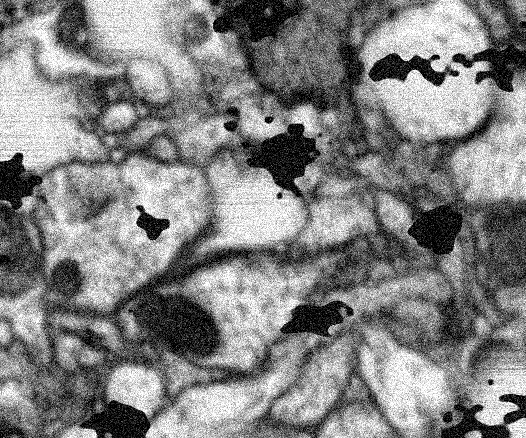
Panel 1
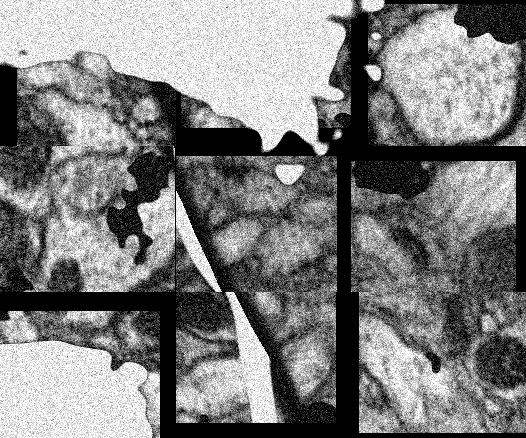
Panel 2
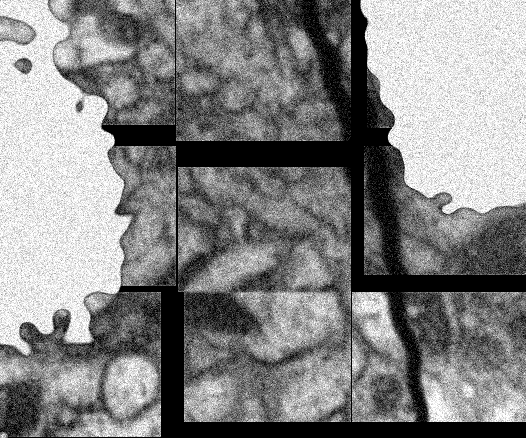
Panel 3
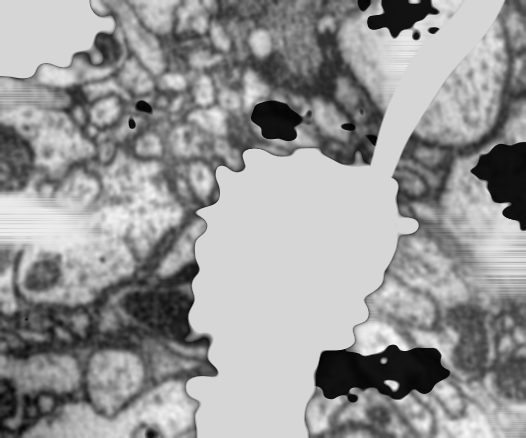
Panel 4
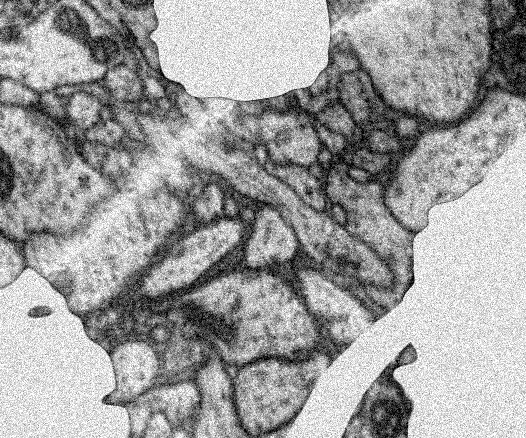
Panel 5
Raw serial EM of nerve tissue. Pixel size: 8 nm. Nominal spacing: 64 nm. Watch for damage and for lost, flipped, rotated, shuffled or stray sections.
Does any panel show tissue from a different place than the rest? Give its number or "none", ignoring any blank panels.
none

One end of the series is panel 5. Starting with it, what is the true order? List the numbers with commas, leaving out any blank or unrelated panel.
5, 3, 4, 2, 1

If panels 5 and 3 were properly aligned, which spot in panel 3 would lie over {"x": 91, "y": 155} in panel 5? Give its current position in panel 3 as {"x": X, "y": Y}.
{"x": 132, "y": 151}

